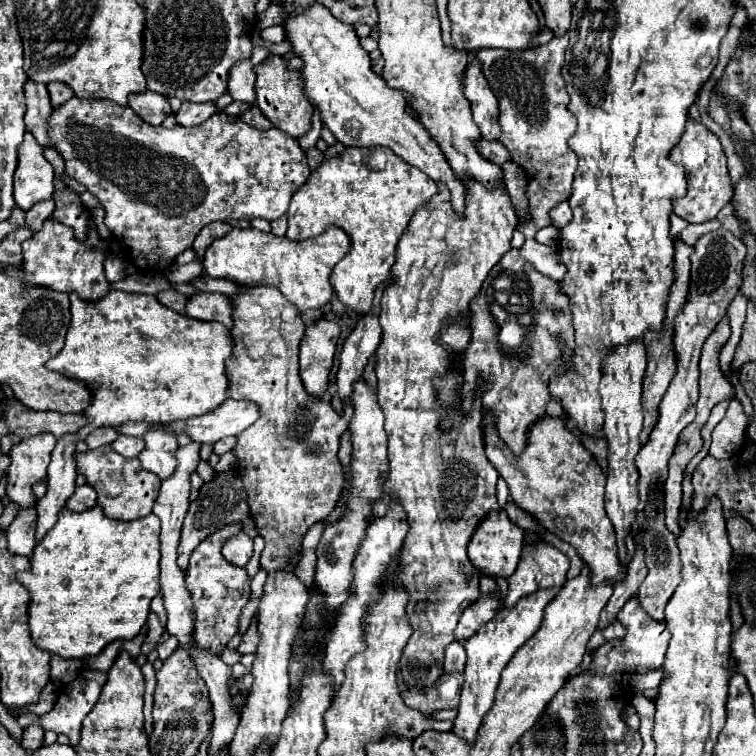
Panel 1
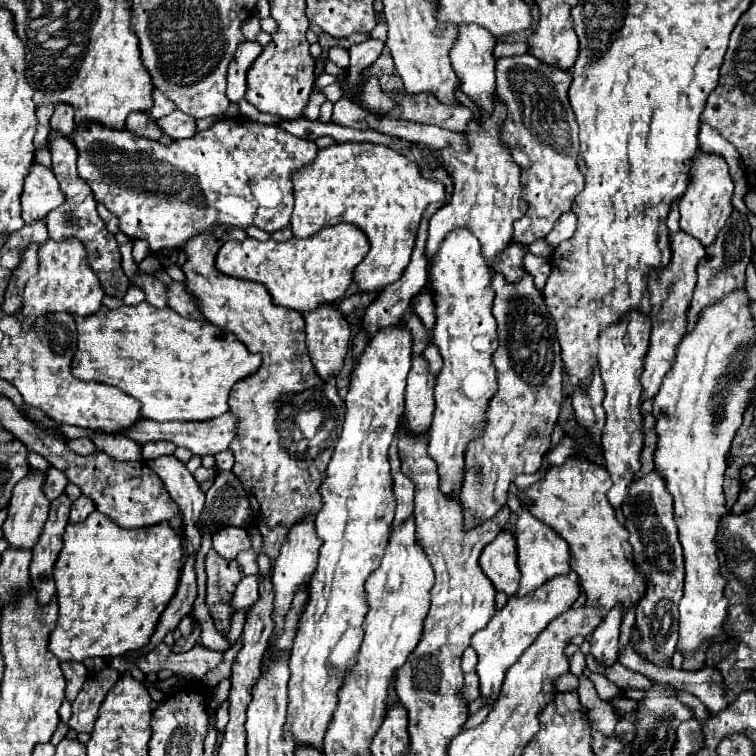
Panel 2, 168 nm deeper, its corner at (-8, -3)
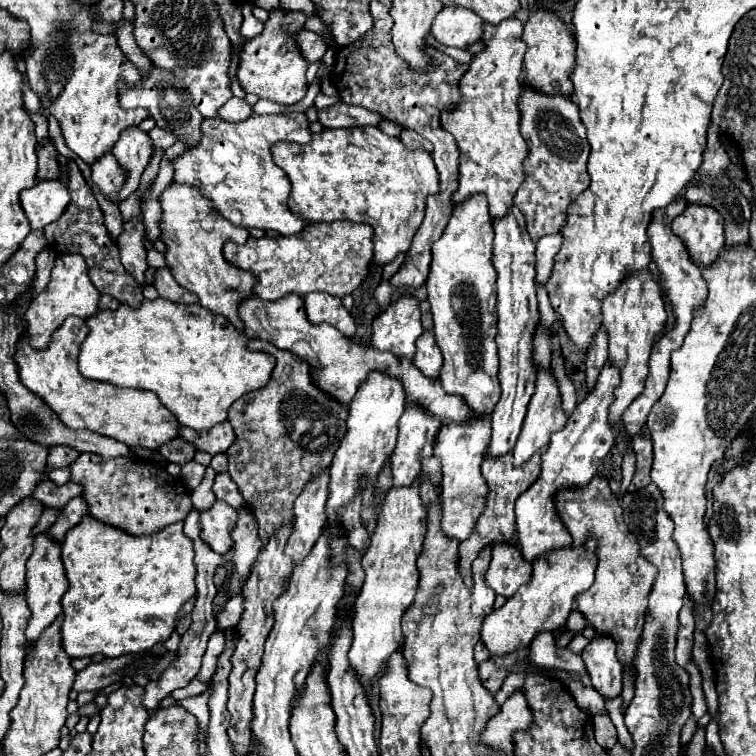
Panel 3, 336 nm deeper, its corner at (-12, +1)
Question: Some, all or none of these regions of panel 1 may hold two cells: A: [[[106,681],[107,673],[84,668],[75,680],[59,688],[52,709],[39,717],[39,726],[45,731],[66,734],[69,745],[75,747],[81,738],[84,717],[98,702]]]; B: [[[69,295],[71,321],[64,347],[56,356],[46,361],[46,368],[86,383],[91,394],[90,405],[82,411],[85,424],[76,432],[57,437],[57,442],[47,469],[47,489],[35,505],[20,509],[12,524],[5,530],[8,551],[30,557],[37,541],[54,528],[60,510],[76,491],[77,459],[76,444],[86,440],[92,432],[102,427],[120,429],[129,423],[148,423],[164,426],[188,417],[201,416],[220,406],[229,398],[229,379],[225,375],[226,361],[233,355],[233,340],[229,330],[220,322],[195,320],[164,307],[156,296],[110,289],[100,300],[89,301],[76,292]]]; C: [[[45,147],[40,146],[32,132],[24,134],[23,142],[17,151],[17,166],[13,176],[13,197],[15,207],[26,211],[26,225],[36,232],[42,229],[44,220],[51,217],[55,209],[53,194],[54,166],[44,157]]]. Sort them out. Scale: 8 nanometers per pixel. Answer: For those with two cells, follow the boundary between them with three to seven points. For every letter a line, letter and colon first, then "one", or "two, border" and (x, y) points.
A: one
B: two, border (35, 505), (37, 519), (34, 537), (37, 540)
C: two, border (52, 199), (41, 199), (26, 211)

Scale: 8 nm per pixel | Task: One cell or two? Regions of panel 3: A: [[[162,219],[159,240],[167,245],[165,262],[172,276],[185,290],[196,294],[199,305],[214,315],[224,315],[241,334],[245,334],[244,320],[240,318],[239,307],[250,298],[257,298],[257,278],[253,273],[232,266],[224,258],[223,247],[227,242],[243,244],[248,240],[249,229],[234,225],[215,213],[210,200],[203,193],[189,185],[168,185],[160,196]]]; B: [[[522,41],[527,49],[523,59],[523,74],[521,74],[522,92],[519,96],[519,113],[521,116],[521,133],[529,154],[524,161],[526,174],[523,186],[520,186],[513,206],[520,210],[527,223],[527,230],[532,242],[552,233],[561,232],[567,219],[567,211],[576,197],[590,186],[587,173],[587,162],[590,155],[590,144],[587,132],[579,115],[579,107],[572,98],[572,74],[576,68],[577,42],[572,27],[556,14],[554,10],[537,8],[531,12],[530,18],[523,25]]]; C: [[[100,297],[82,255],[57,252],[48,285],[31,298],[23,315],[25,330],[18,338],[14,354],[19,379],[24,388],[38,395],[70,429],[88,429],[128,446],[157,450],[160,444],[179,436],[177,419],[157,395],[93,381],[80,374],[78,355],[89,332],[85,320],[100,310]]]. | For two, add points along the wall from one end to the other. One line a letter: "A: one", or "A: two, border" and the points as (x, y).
A: one
B: two, border (523, 84), (528, 84), (546, 93), (560, 93), (571, 96)
C: two, border (84, 320), (69, 315), (41, 349), (28, 342), (25, 332)

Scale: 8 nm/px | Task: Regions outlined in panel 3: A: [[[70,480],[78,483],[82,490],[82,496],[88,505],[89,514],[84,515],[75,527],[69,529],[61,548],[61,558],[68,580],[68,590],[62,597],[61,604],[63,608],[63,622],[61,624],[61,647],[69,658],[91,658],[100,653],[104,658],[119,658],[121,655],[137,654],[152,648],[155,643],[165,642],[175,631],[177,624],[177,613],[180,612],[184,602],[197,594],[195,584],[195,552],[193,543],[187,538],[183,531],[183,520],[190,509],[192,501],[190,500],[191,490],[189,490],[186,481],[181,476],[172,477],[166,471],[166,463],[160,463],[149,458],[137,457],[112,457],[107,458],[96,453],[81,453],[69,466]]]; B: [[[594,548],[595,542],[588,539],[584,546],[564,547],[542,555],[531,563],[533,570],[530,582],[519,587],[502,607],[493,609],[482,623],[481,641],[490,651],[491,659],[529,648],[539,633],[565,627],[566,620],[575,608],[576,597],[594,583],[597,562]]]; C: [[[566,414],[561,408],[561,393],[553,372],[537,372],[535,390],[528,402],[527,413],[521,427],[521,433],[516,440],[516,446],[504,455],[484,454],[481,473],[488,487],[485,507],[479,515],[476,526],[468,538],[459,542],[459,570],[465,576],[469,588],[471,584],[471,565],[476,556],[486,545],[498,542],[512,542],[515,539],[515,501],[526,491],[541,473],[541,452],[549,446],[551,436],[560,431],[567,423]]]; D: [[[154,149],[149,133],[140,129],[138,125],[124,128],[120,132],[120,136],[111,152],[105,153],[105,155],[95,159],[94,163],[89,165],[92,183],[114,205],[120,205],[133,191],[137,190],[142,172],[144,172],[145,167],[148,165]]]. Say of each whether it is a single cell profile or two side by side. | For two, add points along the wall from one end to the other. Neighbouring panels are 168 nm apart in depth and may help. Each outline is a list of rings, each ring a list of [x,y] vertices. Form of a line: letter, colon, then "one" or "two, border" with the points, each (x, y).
A: two, border (89, 514), (93, 514), (97, 518), (132, 534), (148, 534), (168, 523), (182, 522)
B: one
C: two, border (513, 450), (512, 460), (518, 465), (522, 464), (534, 452), (540, 452)
D: two, border (111, 152), (126, 171), (126, 178), (118, 196), (122, 200)

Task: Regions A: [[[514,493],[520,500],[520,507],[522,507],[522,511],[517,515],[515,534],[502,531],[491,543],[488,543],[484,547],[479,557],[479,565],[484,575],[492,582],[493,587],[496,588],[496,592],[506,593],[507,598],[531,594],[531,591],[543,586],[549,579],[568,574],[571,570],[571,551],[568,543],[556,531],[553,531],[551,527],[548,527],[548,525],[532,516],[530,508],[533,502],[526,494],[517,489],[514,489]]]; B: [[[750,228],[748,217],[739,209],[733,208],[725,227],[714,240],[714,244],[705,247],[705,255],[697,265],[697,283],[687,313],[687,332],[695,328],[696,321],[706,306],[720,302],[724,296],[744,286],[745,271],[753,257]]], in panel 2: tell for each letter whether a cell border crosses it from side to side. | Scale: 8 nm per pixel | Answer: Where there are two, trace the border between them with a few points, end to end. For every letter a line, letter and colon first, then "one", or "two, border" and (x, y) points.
A: two, border (515, 534), (515, 551), (520, 573), (517, 595)
B: one

